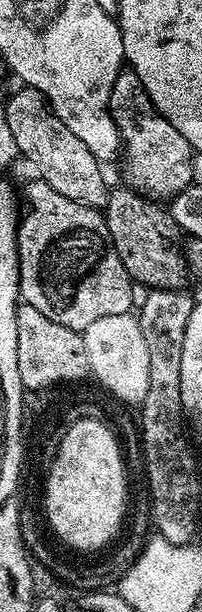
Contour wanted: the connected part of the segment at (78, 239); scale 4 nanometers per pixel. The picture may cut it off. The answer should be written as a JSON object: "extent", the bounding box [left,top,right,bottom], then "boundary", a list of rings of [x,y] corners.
{"extent":[19,178,133,333],"boundary":[[[35,178],[32,181],[27,188],[27,204],[25,200],[25,211],[19,222],[19,295],[22,303],[33,306],[33,310],[41,310],[41,314],[45,314],[45,318],[53,318],[53,322],[61,322],[61,326],[69,326],[69,330],[81,333],[89,326],[93,326],[93,322],[98,322],[100,318],[113,318],[113,314],[131,312],[130,288],[133,281],[113,246],[113,238],[109,234],[106,215],[98,208],[90,208],[87,205],[82,205],[81,202],[73,202],[72,199],[65,198],[41,179]]]}

